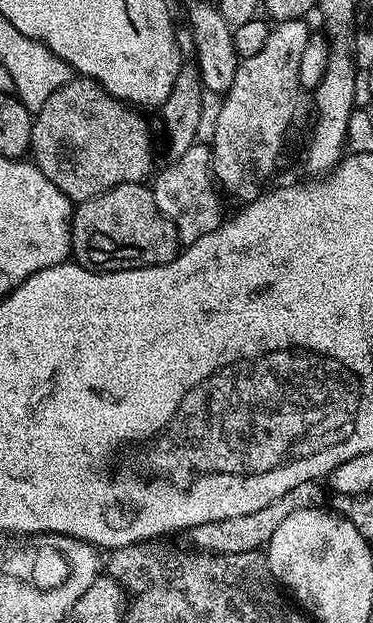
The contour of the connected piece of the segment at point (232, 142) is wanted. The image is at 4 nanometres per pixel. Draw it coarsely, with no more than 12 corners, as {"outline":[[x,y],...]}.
{"outline":[[309,22],[241,60],[212,125],[215,184],[265,192],[302,90]]}

